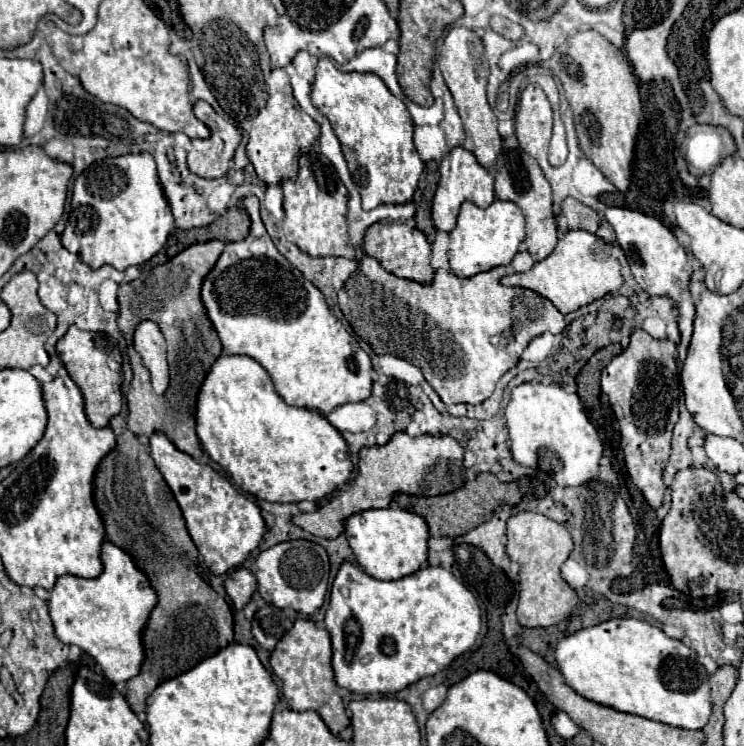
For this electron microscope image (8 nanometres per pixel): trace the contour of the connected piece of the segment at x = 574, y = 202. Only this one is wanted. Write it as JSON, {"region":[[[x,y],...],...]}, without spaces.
{"region":[[[568,197],[562,203],[562,213],[556,217],[556,223],[558,223],[558,231],[562,233],[572,231],[572,229],[584,229],[584,231],[596,233],[596,229],[600,227],[600,219],[596,211],[586,207],[574,197]]]}

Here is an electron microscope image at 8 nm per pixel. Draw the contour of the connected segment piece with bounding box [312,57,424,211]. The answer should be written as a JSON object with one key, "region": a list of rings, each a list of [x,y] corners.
{"region":[[[322,57],[316,65],[316,77],[312,83],[312,103],[314,107],[330,119],[334,133],[342,145],[348,169],[352,179],[362,195],[362,209],[374,209],[380,203],[408,203],[418,187],[420,175],[424,171],[424,161],[420,159],[418,151],[414,151],[414,123],[406,105],[390,93],[390,89],[378,79],[378,75],[370,73],[342,73],[334,67],[332,59]]]}

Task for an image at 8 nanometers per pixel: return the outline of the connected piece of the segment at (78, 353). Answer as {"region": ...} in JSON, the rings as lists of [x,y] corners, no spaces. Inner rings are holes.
{"region":[[[72,325],[68,333],[56,343],[56,351],[68,375],[84,395],[88,421],[94,427],[108,427],[110,417],[122,411],[122,353],[118,343],[104,333],[82,331]]]}

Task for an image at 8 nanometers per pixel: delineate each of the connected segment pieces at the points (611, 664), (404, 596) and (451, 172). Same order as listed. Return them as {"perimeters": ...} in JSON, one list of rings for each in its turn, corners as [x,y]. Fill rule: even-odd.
{"perimeters":[[[[610,619],[564,637],[556,647],[556,663],[566,683],[578,695],[622,713],[632,713],[680,729],[702,729],[712,711],[708,673],[698,661],[698,655],[682,641],[668,637],[662,629],[640,619]]],[[[342,563],[334,579],[332,595],[338,597],[330,597],[330,605],[324,617],[324,625],[332,637],[332,667],[336,673],[338,687],[344,687],[352,693],[392,695],[422,677],[436,675],[458,655],[468,651],[476,643],[476,637],[480,633],[482,613],[476,597],[462,581],[458,581],[444,567],[428,565],[408,577],[396,581],[380,581],[364,573],[354,563]],[[342,587],[350,589],[348,599],[342,599],[340,593],[334,593]]],[[[454,147],[446,155],[446,159],[442,159],[438,171],[440,171],[440,183],[434,195],[434,203],[432,203],[432,219],[438,231],[450,233],[454,229],[460,205],[464,201],[472,201],[478,207],[488,207],[494,201],[494,177],[478,163],[472,151],[464,147]]]]}

